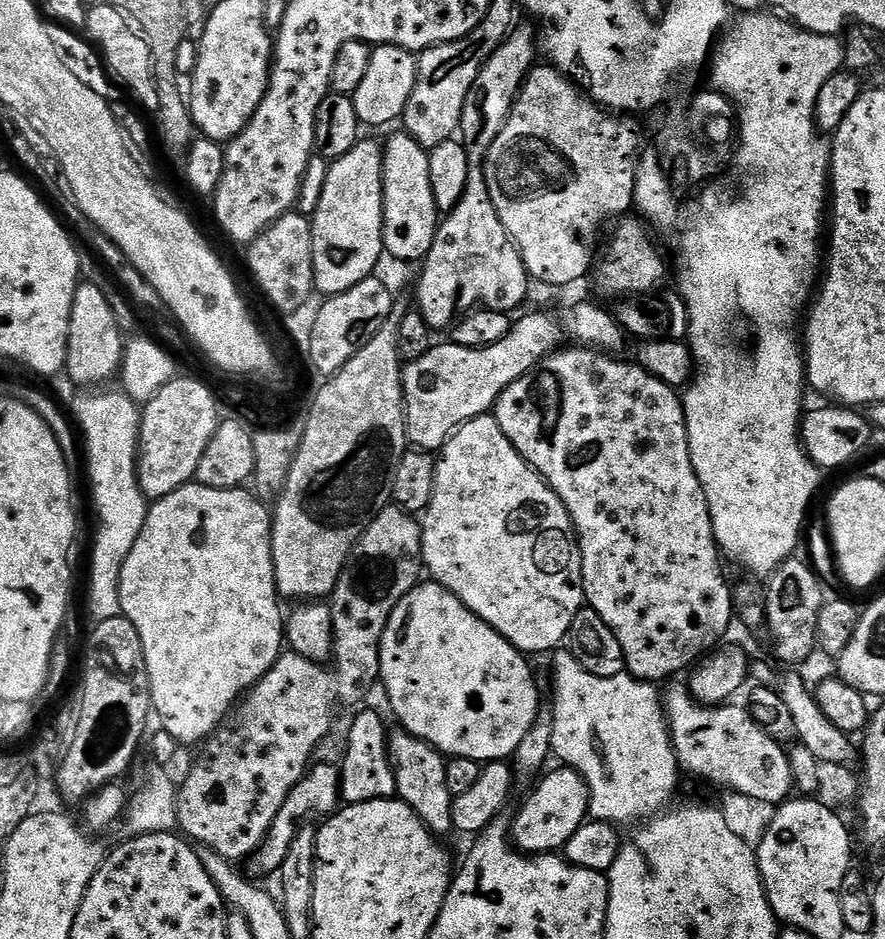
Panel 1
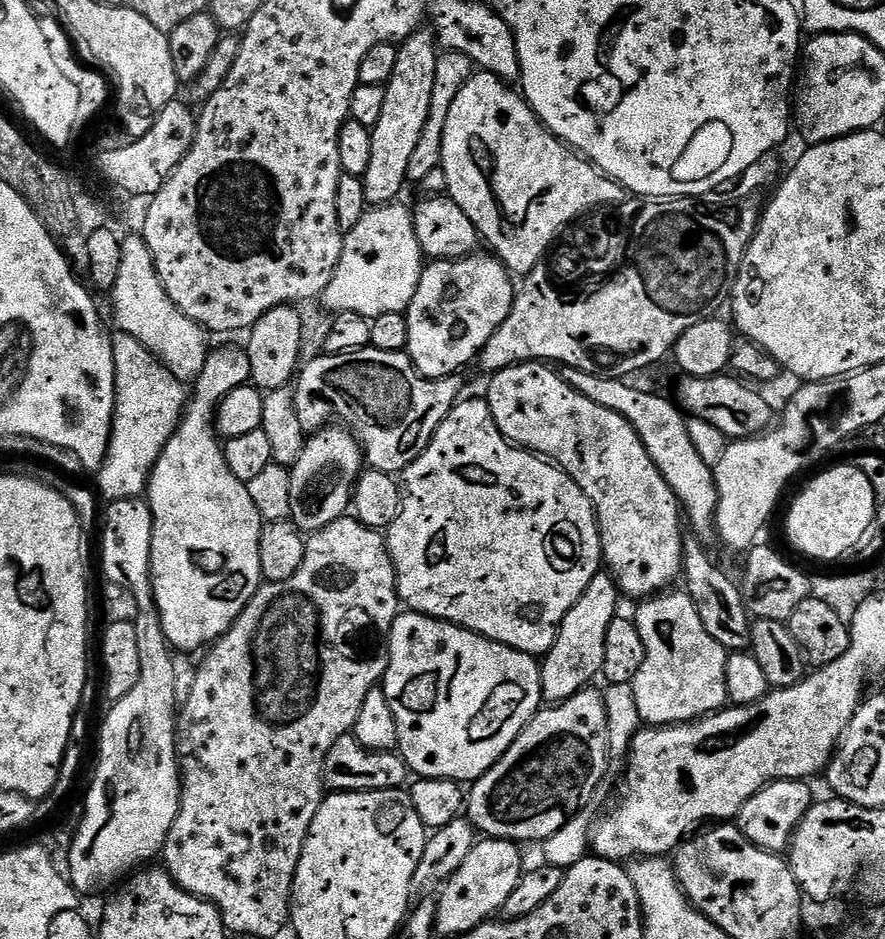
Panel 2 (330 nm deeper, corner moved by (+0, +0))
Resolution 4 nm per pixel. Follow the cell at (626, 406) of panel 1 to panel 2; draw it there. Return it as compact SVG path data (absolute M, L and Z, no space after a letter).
M521 362L513 368L502 369L489 380L492 381L488 384L486 399L498 430L517 448L557 465L590 498L600 527L602 564L621 593L640 602L665 591L671 585L668 583L681 575L684 564L682 509L666 478L662 478L658 466L646 454L646 446L642 446L634 426L622 414L590 402L590 398L571 388L555 367L544 362Z

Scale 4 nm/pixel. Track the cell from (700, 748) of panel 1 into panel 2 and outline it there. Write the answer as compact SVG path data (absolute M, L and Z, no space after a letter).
M665 590L645 599L634 613L636 629L642 634L644 661L642 670L632 679L634 702L638 706L641 721L648 726L667 726L686 724L689 720L699 720L702 716L711 716L729 703L727 690L727 660L730 652L722 647L707 633L706 626L699 618L695 606L684 590L672 592Z

